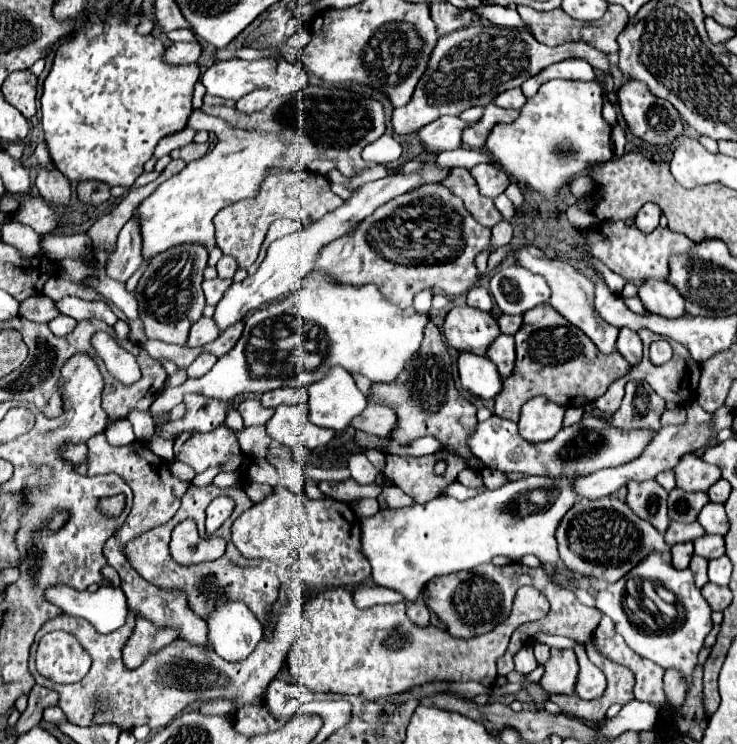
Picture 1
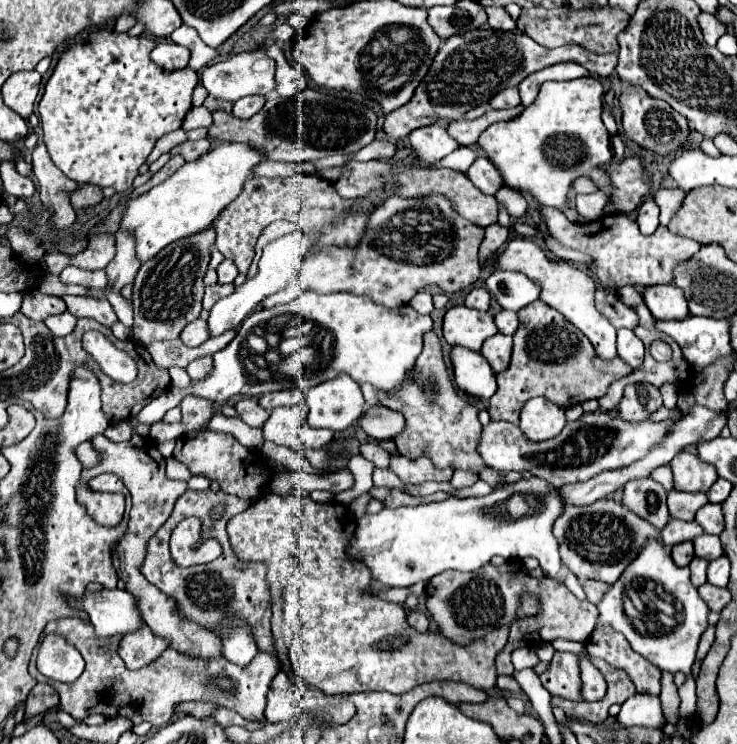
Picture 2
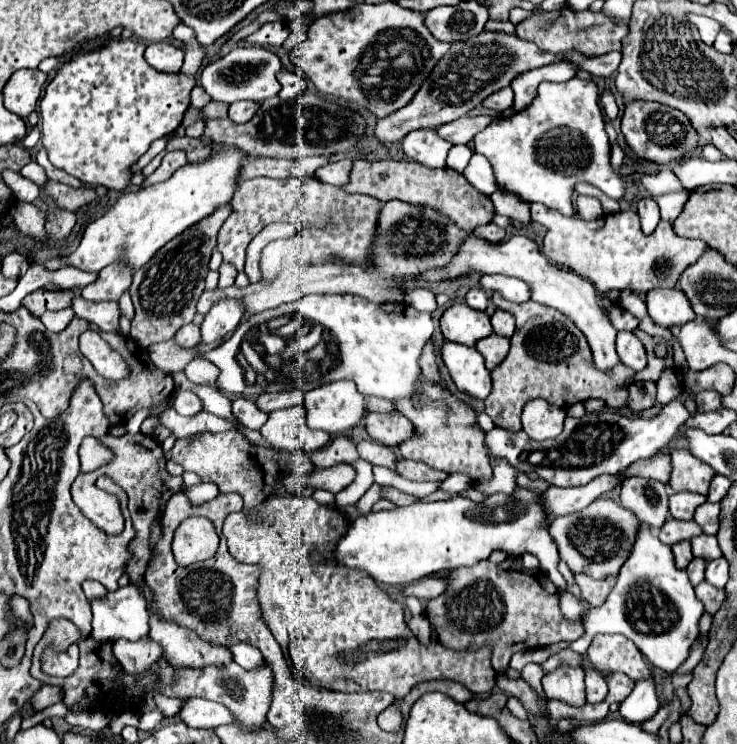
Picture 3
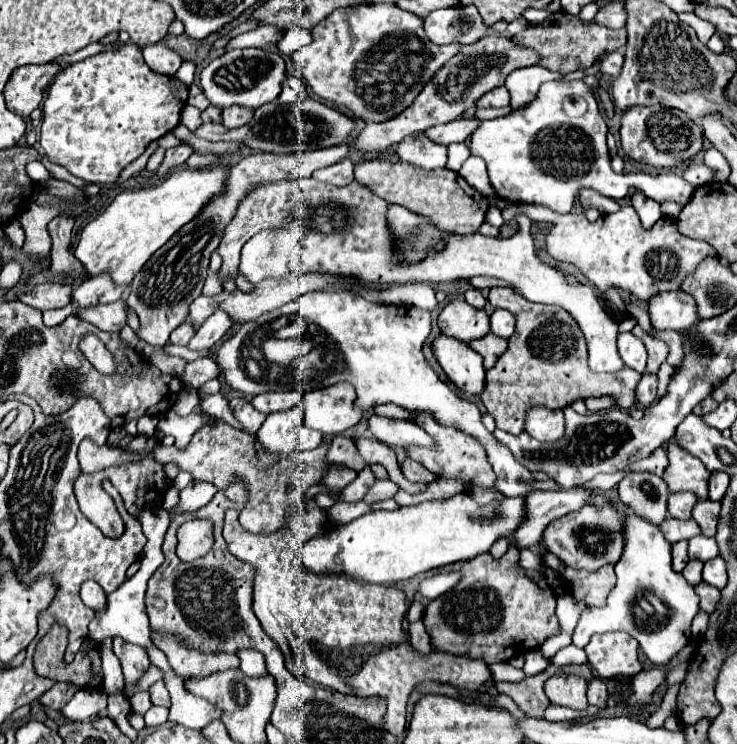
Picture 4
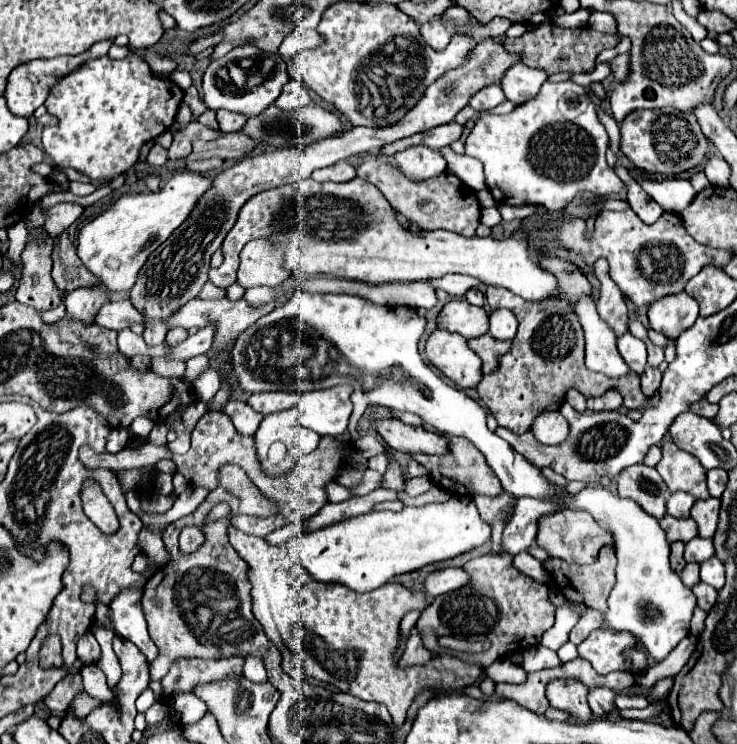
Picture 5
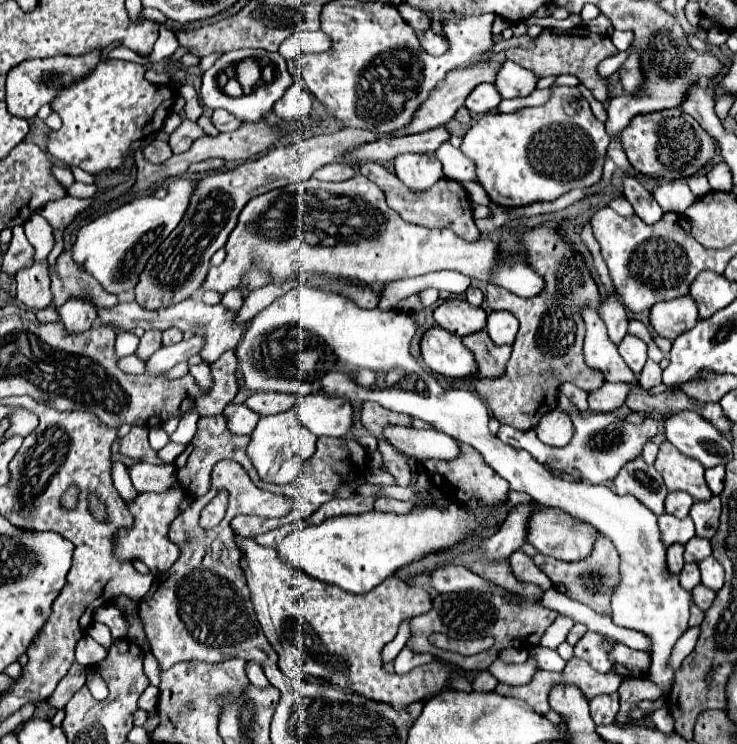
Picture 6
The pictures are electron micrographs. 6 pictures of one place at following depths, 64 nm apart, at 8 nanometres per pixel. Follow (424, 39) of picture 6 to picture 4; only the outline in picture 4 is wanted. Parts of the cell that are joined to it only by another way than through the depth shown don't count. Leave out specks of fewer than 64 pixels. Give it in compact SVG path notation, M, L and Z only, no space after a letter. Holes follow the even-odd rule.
M462 6L460 10L446 8L428 14L424 18L424 32L430 42L442 46L452 42L472 44L486 36L490 28L484 26L476 6Z

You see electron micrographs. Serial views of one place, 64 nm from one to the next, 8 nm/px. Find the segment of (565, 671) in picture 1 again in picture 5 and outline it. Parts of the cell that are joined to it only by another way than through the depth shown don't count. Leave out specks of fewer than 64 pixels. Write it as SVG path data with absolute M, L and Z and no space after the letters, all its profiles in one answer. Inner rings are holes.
M554 680L546 688L546 698L550 706L568 712L572 718L576 718L578 724L592 722L592 712L588 708L588 690L578 680Z

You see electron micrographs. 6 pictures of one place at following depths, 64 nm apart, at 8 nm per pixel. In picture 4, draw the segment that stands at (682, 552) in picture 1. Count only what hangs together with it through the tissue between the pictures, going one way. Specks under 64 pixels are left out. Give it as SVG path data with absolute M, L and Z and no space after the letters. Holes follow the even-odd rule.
M676 542L672 544L672 568L676 572L682 572L686 562L688 562L688 556L686 556L686 548L688 548L688 542Z

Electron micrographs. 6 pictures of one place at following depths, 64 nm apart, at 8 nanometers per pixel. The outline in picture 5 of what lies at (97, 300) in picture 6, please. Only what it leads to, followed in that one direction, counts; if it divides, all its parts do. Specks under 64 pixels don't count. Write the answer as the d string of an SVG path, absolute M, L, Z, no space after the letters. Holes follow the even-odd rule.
M64 232L60 236L60 246L52 252L54 258L54 284L60 292L68 294L76 288L94 288L100 284L100 280L80 264L76 256L74 244L68 240L68 234Z

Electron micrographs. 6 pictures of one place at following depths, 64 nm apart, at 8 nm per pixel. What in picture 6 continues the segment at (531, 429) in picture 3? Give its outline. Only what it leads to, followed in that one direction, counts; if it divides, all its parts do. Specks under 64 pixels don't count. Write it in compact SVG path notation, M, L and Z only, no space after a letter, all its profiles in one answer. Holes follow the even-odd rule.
M550 410L548 414L544 414L534 430L538 438L548 446L564 446L574 436L572 418L562 410Z

